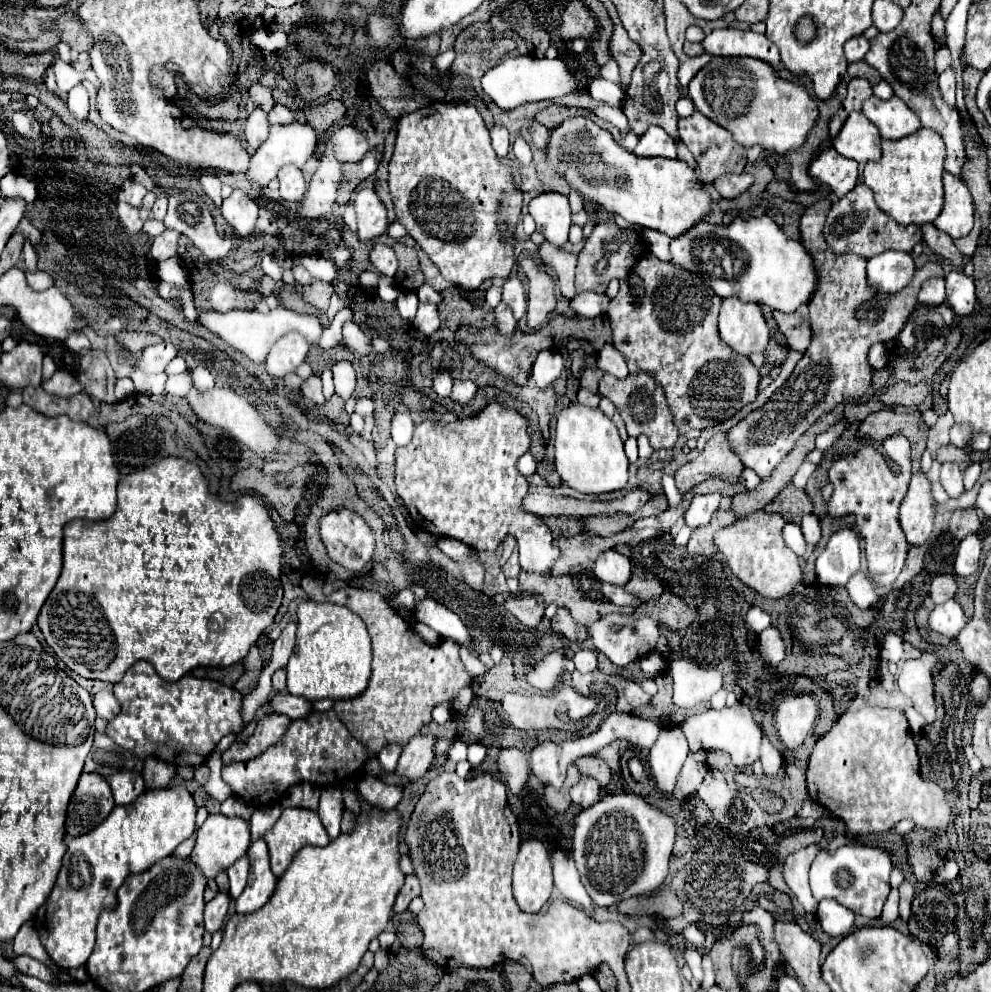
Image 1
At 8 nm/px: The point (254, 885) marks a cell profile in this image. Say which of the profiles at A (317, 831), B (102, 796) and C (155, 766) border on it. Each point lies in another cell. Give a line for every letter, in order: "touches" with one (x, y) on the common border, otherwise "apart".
A: touches (268, 857)
B: apart
C: apart

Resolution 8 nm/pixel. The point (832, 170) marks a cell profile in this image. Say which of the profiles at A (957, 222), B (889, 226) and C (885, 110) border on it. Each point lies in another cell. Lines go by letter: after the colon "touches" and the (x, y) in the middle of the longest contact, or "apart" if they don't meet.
A: apart
B: touches (849, 191)
C: apart

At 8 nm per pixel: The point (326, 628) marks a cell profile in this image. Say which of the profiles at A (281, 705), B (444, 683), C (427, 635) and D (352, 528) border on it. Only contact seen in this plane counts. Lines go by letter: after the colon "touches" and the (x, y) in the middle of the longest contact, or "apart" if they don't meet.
A: touches (299, 695)
B: touches (369, 637)
C: apart
D: apart

